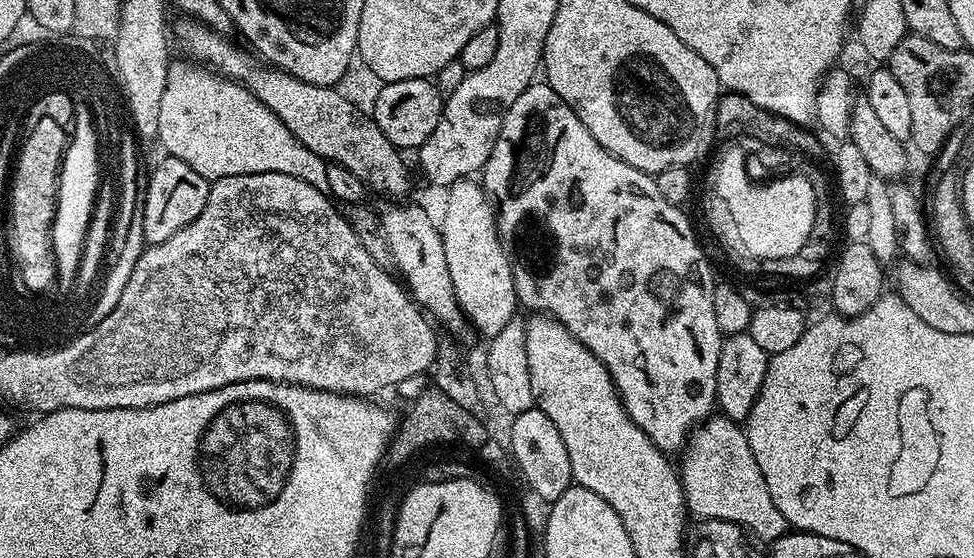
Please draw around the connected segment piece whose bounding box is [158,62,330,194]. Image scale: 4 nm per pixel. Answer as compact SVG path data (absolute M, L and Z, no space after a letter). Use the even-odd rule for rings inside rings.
M172 62L168 70L168 81L165 93L162 94L162 104L158 119L158 144L165 148L164 152L176 159L186 162L187 166L196 170L209 182L221 180L227 176L238 174L254 174L255 172L281 172L290 174L290 178L298 178L319 192L330 193L330 182L326 179L329 161L315 156L270 109L262 106L254 94L244 85L228 79L227 76L213 72L211 68L195 62L178 64Z

